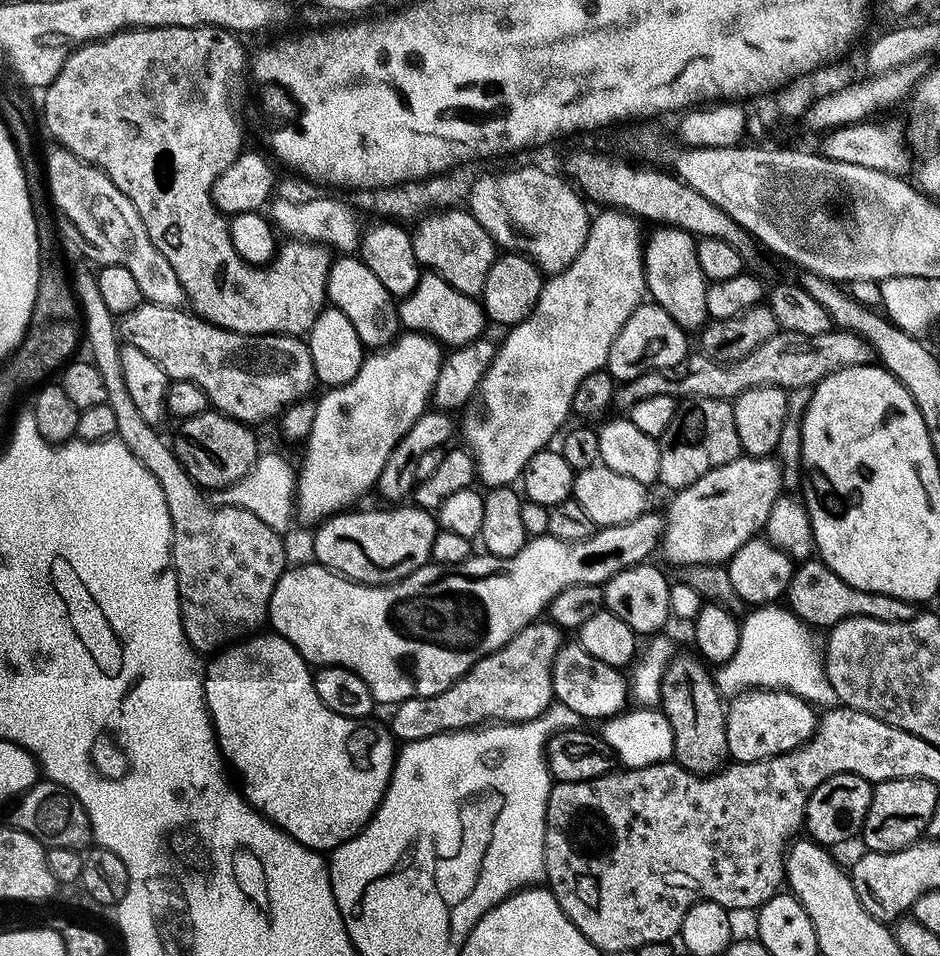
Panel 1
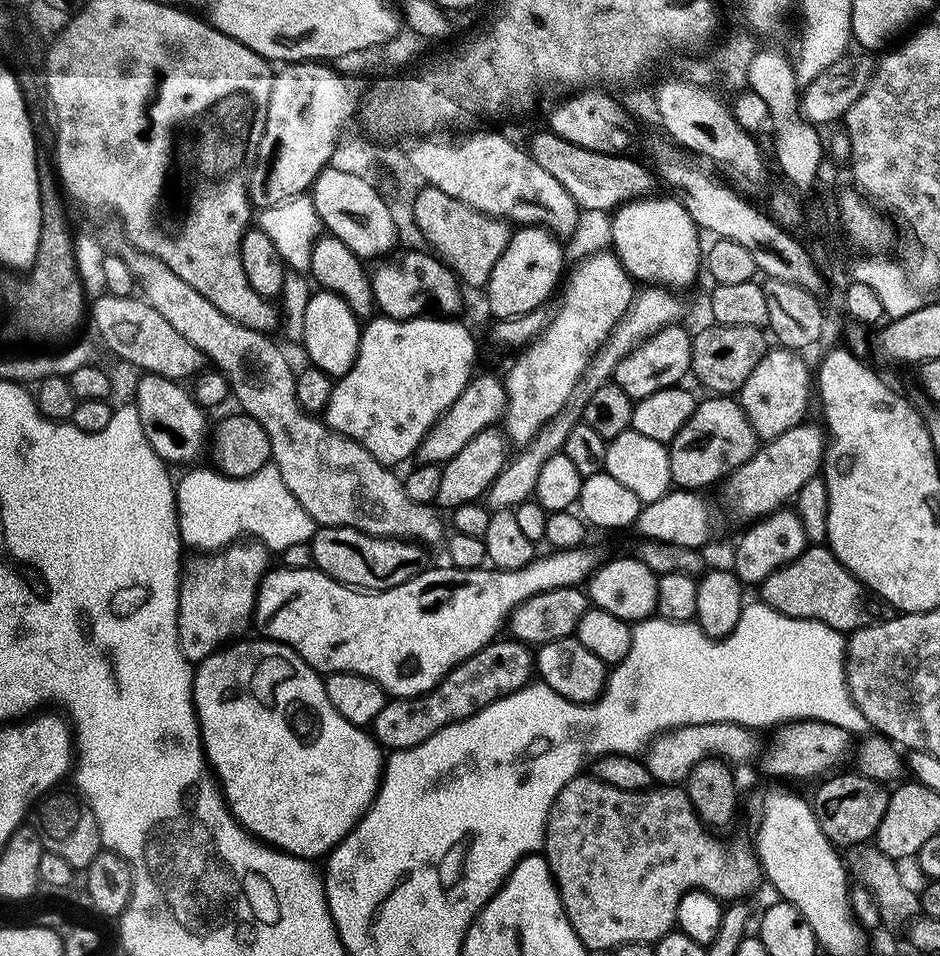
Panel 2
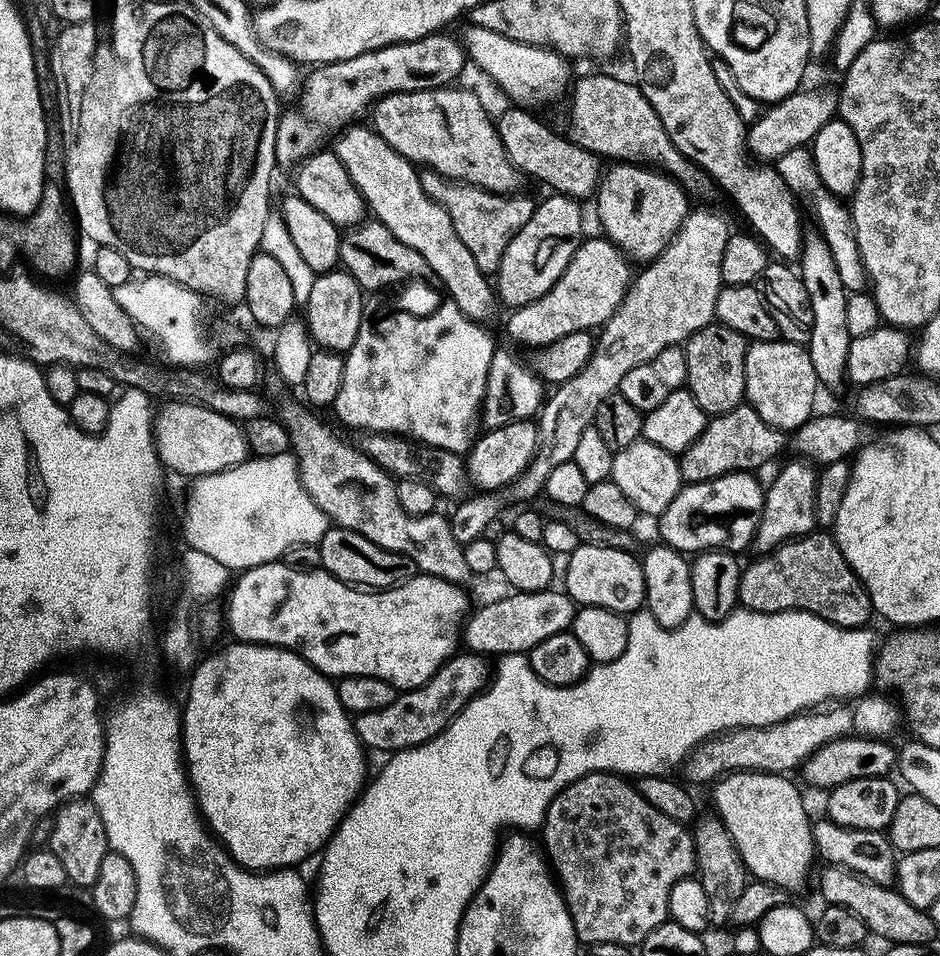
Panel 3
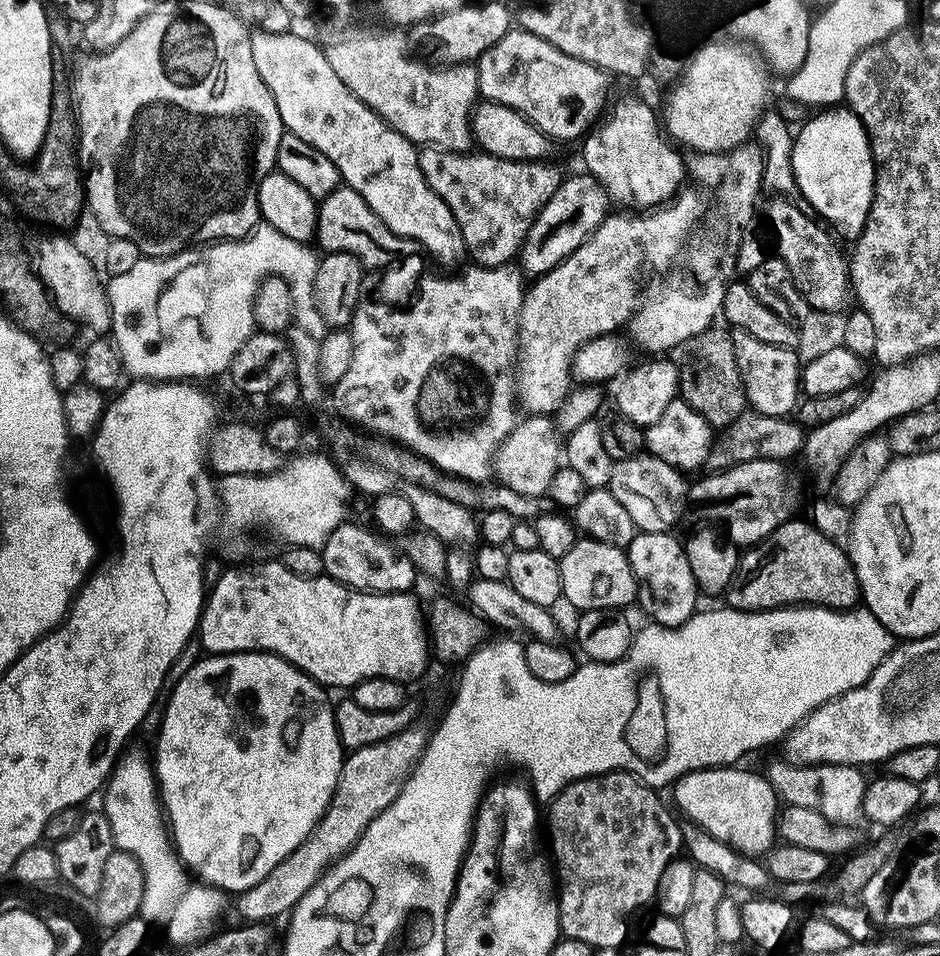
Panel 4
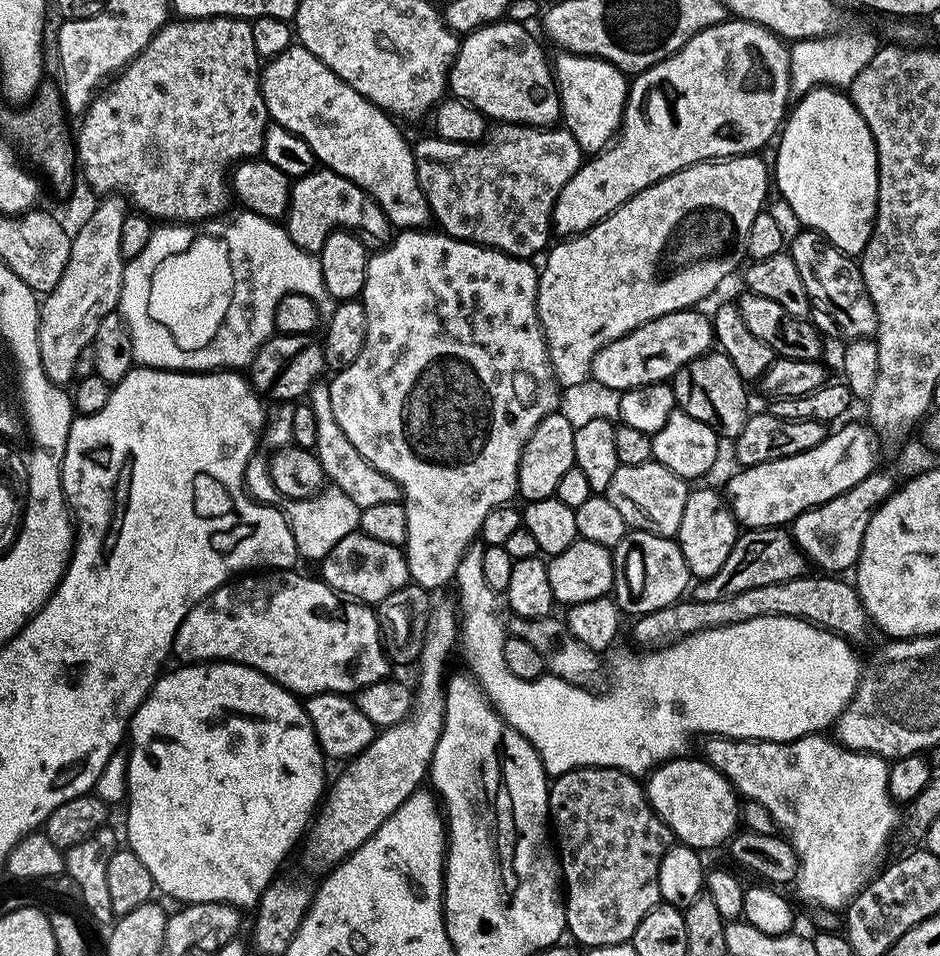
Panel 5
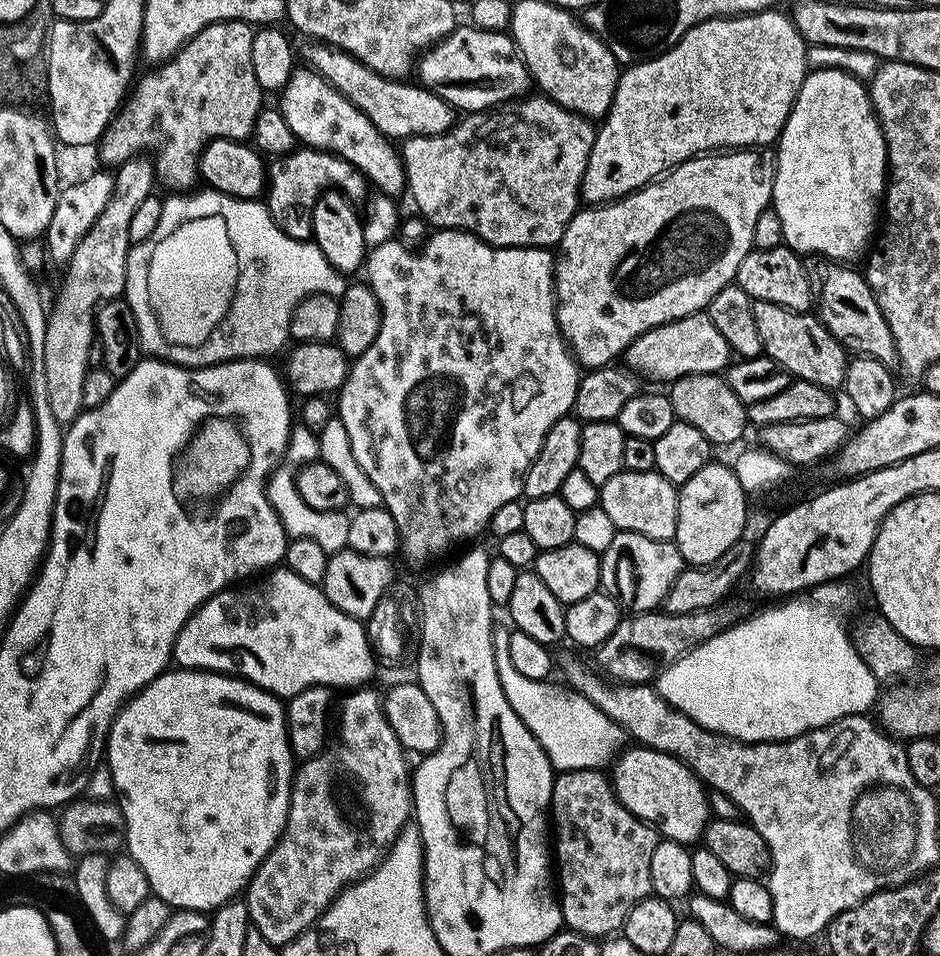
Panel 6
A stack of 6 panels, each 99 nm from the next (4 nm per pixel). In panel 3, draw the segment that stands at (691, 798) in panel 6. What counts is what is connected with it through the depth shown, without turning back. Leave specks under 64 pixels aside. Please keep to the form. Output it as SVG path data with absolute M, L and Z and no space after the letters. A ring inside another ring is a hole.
M729 772L710 791L715 815L726 826L749 873L757 880L793 890L803 886L817 850L812 841L813 821L808 820L799 790L788 780L787 775L775 772Z

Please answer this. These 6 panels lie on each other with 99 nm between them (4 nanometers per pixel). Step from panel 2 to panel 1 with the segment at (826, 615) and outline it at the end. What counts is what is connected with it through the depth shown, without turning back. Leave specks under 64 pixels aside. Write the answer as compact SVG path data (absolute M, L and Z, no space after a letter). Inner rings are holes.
M809 558L793 571L792 581L786 593L786 604L805 625L821 630L830 629L846 618L865 616L882 622L907 622L918 615L917 605L913 601L858 590L842 582L842 578L838 578L838 574L834 574L834 570L830 570L830 566L826 566L819 558Z

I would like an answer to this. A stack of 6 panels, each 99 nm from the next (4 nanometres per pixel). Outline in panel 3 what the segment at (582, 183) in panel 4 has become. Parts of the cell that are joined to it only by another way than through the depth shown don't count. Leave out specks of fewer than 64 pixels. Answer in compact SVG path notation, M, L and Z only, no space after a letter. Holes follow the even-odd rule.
M548 194L548 197L537 203L534 214L514 238L510 238L510 246L506 246L506 254L502 254L500 269L494 274L494 292L502 301L515 310L528 305L558 282L568 268L570 258L580 248L585 239L584 212L580 209L581 201L571 196Z

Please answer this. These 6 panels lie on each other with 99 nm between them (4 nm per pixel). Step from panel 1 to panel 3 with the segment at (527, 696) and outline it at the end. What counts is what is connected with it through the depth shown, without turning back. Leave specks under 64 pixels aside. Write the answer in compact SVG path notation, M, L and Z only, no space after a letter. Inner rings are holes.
M457 651L422 686L401 691L394 702L390 702L390 706L359 713L354 720L356 736L365 749L372 751L373 748L376 752L384 752L383 754L416 748L446 730L450 721L475 696L479 696L489 683L489 661L478 652Z

